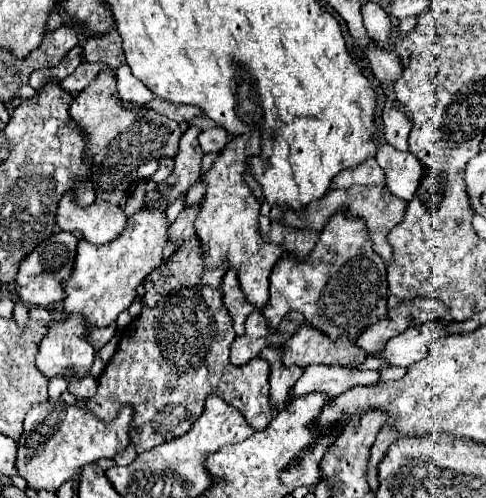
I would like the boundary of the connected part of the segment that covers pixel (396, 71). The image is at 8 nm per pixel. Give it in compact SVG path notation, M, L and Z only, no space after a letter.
M374 43L374 45L366 45L364 53L370 59L372 71L374 71L376 79L380 83L396 81L402 75L402 61L400 61L400 57L398 57L396 51L392 51L392 49L380 49Z

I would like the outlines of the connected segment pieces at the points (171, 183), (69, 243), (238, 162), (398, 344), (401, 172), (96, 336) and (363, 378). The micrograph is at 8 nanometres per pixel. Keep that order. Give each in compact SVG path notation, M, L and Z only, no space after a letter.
M188 127L188 131L182 135L178 155L174 157L174 171L166 181L158 183L152 191L144 195L144 209L166 211L170 203L184 197L190 191L190 187L202 177L200 163L204 153L198 145L198 135L198 127Z
M66 231L54 233L52 237L42 241L42 245L38 245L38 249L34 249L34 253L30 253L30 257L26 257L20 265L18 279L16 279L16 291L20 295L20 301L24 301L28 305L42 305L42 307L62 301L64 293L62 293L60 283L66 277L70 277L70 273L72 273L76 245L78 245L78 237L72 233L66 233Z
M246 133L234 137L220 153L218 161L212 165L208 173L204 173L202 181L206 185L206 193L200 201L198 217L194 221L196 237L202 245L202 259L206 269L216 269L224 261L238 273L238 283L246 301L262 311L268 305L268 277L276 261L282 257L282 249L278 245L266 245L262 237L258 237L258 217L260 205L248 185L244 183L242 173L246 171L246 159L250 155L260 153L260 133Z
M426 322L421 326L410 327L408 331L400 333L386 345L384 353L378 353L378 357L386 357L392 365L408 367L410 363L420 361L428 353L428 345L438 339L434 337L431 329L431 322Z
M384 143L376 153L376 161L386 171L386 189L404 201L410 201L422 177L422 165L418 165L418 159L408 151L398 151Z
M94 327L94 329L90 331L90 335L88 335L88 343L90 343L96 351L100 351L100 347L104 347L112 337L114 337L114 331L112 331L110 327L104 327L104 329Z
M310 365L304 369L304 375L294 385L294 397L304 393L326 393L330 397L342 395L350 387L356 385L374 385L380 381L378 371L360 371L346 367L326 367L326 365Z

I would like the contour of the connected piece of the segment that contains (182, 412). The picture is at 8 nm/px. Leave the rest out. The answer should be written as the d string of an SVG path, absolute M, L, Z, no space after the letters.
M180 289L178 293L166 295L154 309L144 309L138 321L132 321L122 335L116 355L106 365L104 375L98 379L98 393L88 401L90 411L110 423L118 417L122 405L134 409L132 423L130 423L130 441L136 445L136 451L148 451L164 441L172 441L176 437L186 435L194 421L202 415L206 397L220 395L226 403L234 405L244 417L246 423L254 431L264 431L264 427L272 419L272 407L268 401L268 365L262 359L254 359L248 365L234 367L232 375L228 373L230 367L230 343L234 341L234 329L226 307L222 305L222 291L220 289Z

